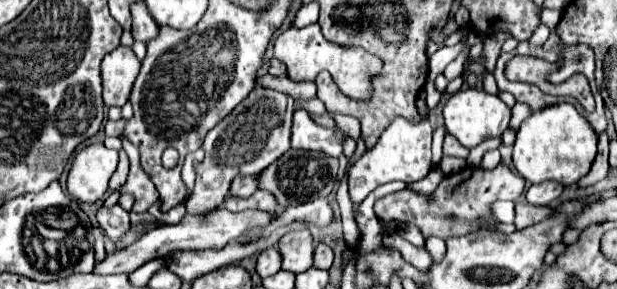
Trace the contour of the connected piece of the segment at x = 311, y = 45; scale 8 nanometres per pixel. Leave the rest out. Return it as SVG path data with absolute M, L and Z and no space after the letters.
M311 25L307 29L289 29L285 33L281 33L275 41L275 59L283 61L287 65L287 71L289 71L289 79L293 81L315 81L315 77L319 75L319 71L329 71L333 81L341 87L341 91L353 99L369 99L371 95L371 77L377 73L377 69L381 69L381 61L377 61L373 55L365 53L363 49L345 49L345 47L339 47L339 45L333 45L329 43L323 35L321 35L321 29L319 25Z

